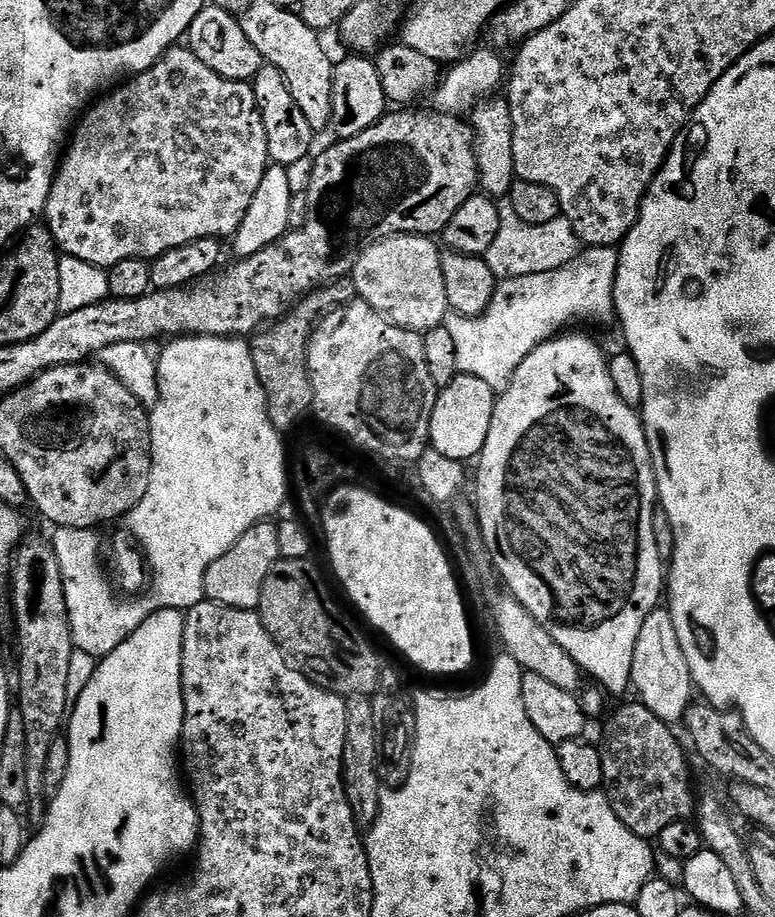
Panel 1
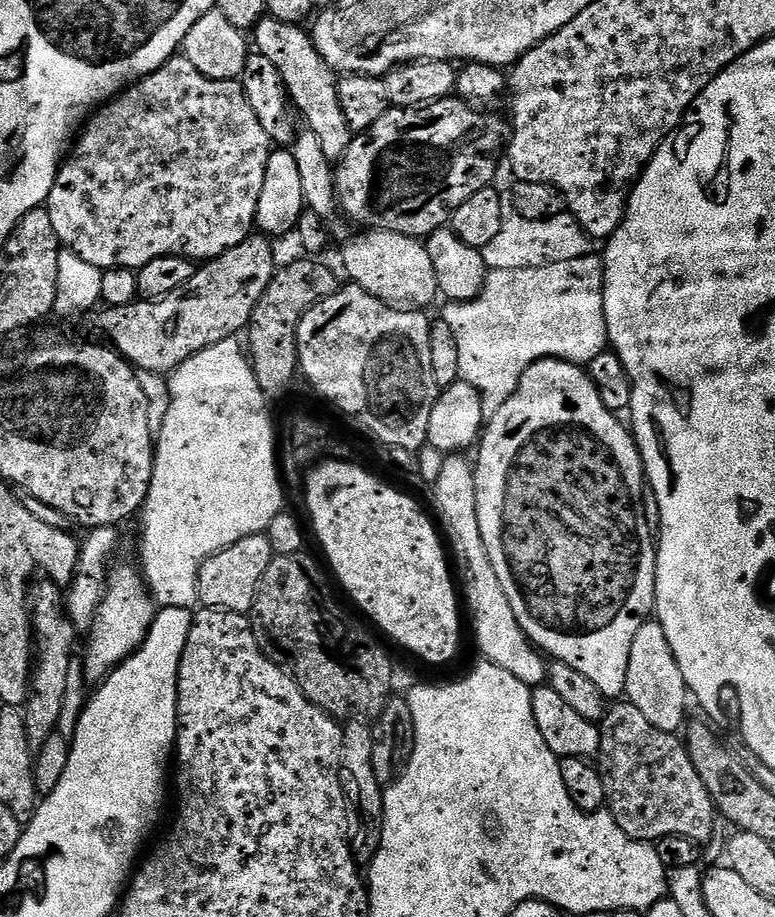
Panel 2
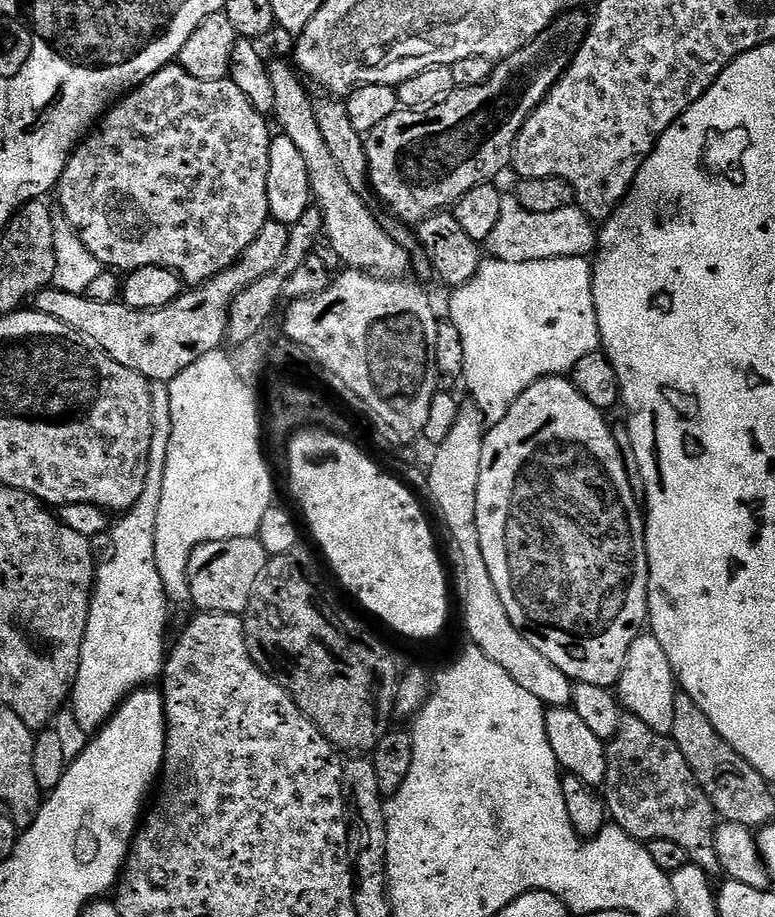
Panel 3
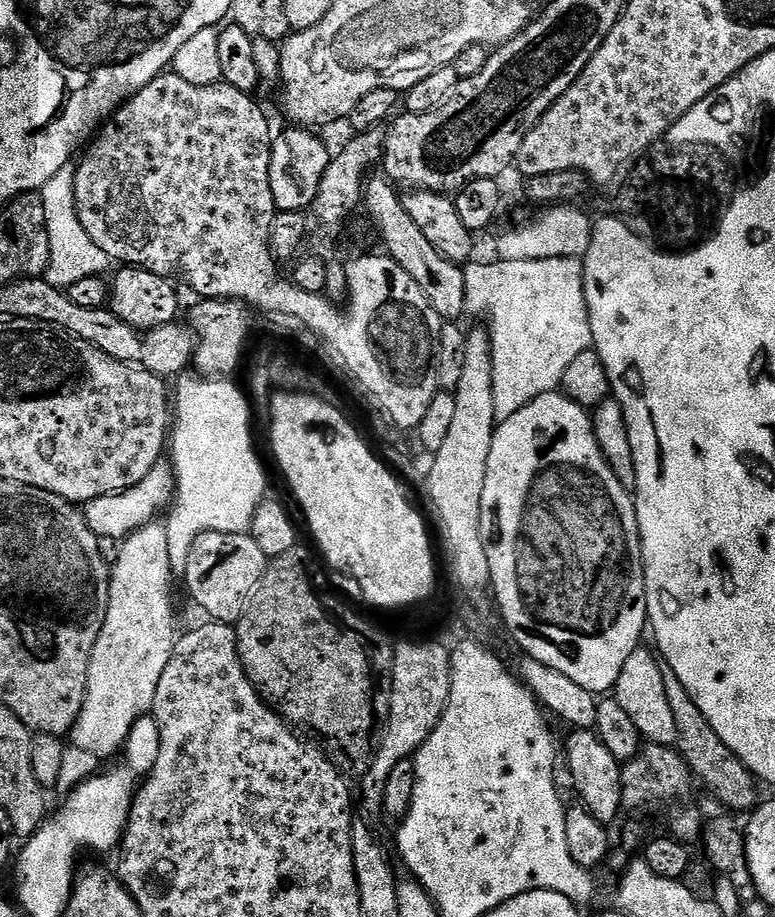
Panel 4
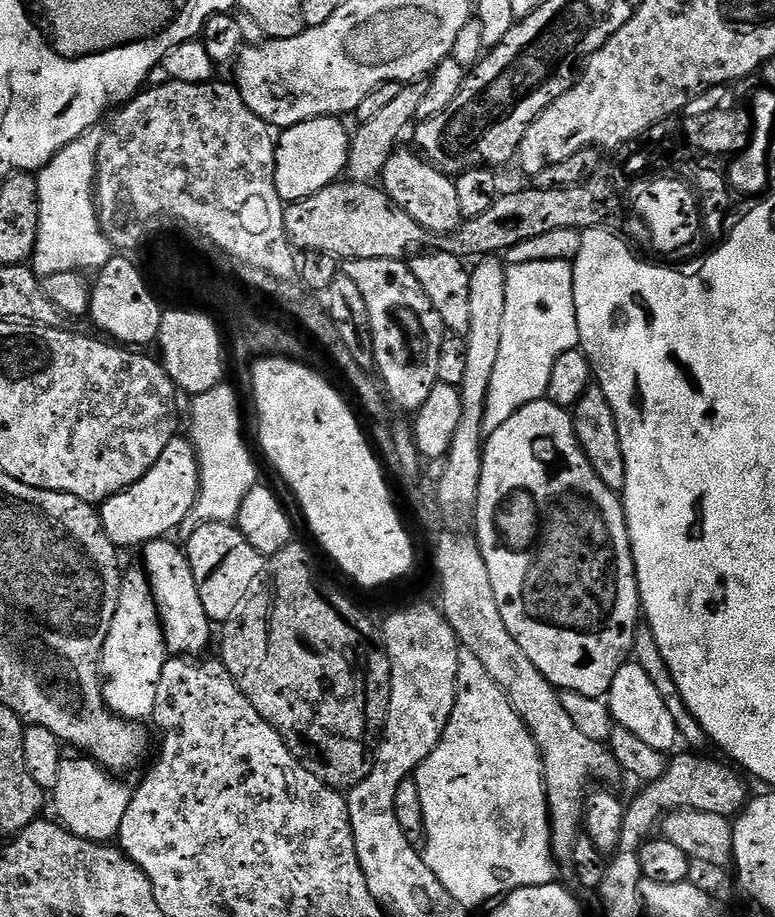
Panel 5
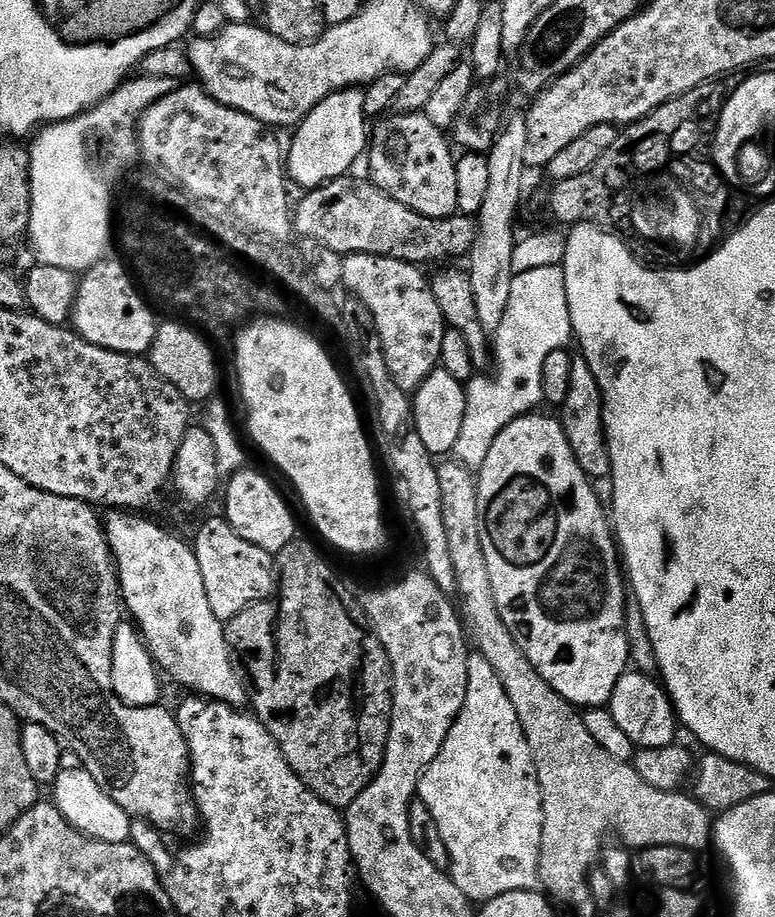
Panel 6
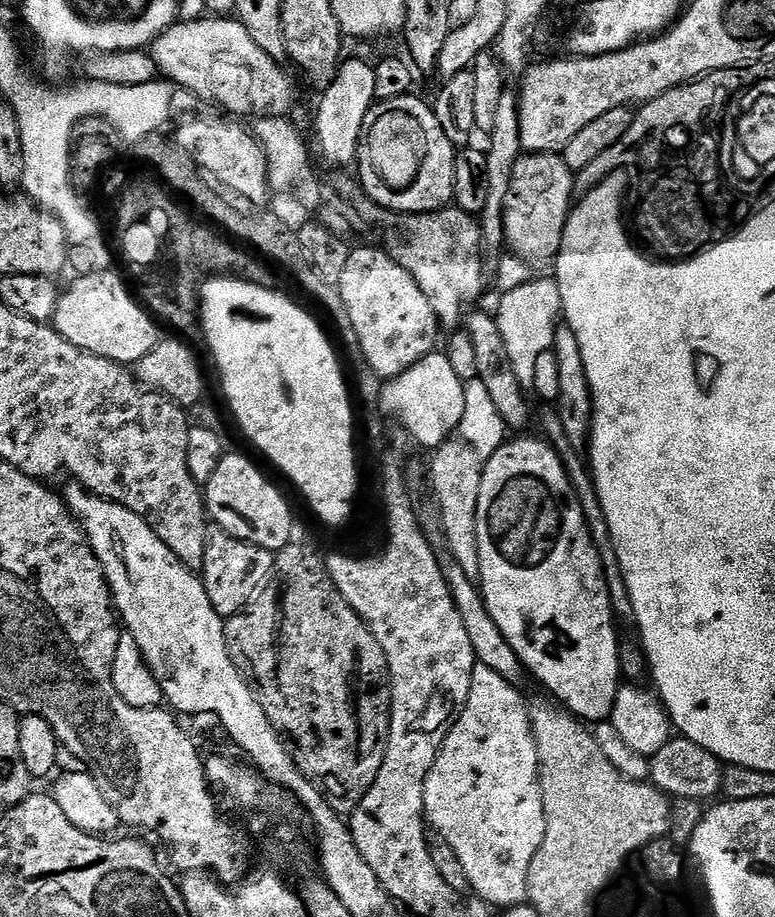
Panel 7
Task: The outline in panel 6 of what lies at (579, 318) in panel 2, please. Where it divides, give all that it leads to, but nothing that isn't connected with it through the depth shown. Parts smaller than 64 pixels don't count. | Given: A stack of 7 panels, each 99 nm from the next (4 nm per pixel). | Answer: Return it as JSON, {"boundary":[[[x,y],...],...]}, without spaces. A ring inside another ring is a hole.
{"boundary":[[[542,266],[542,270],[526,270],[513,275],[510,286],[510,303],[506,306],[506,314],[502,317],[502,326],[494,334],[494,368],[493,376],[480,374],[466,388],[466,418],[462,422],[462,431],[458,434],[458,442],[454,442],[451,455],[455,463],[463,468],[478,470],[482,462],[486,462],[486,454],[490,454],[490,446],[494,446],[494,438],[510,426],[519,416],[526,416],[541,407],[542,394],[542,365],[546,358],[559,348],[567,349],[573,339],[570,306],[566,298],[566,278],[563,267]]]}

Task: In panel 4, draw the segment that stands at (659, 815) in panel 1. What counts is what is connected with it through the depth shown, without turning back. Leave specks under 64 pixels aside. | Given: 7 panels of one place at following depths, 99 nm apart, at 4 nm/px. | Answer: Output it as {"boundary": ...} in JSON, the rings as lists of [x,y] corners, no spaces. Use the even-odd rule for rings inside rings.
{"boundary":[[[663,744],[643,745],[634,759],[622,768],[621,796],[625,809],[650,808],[662,805],[666,809],[669,833],[681,843],[691,844],[701,837],[704,821],[698,809],[694,808],[694,778],[680,753]]]}

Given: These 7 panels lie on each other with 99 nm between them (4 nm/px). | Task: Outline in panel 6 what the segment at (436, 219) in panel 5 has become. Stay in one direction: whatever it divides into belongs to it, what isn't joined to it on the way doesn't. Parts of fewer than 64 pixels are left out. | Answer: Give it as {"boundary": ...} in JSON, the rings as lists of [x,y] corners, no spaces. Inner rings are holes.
{"boundary":[[[418,112],[392,114],[377,124],[380,125],[371,129],[366,149],[367,175],[372,183],[390,194],[390,198],[402,202],[402,206],[426,218],[441,220],[457,215],[457,157],[452,156],[449,137],[442,129],[434,126],[428,116]]]}

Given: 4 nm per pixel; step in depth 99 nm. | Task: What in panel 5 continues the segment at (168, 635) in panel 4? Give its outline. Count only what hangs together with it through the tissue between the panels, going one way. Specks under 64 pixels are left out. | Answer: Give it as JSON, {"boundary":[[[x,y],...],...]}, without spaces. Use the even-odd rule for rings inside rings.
{"boundary":[[[140,566],[129,572],[127,569],[120,581],[114,622],[110,622],[110,634],[106,634],[100,655],[104,703],[109,710],[124,720],[144,722],[151,718],[154,714],[154,702],[158,698],[158,678],[162,678],[165,659],[166,645],[147,575]]]}

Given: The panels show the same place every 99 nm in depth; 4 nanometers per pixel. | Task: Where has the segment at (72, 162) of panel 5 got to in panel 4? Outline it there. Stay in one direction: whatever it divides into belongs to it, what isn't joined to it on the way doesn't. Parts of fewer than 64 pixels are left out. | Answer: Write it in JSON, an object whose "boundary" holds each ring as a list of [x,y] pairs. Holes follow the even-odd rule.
{"boundary":[[[71,167],[63,168],[42,189],[46,206],[46,230],[50,234],[50,262],[43,279],[48,280],[50,286],[65,290],[82,278],[104,276],[110,267],[106,250],[98,250],[98,246],[94,246],[94,238],[90,238],[90,234],[86,234],[86,229],[82,227],[82,222],[78,222],[78,210],[74,202],[75,177],[75,171]]]}

